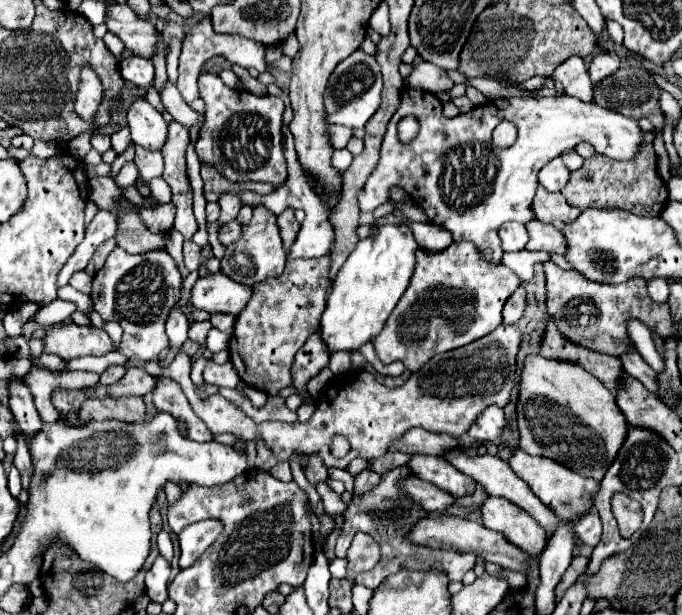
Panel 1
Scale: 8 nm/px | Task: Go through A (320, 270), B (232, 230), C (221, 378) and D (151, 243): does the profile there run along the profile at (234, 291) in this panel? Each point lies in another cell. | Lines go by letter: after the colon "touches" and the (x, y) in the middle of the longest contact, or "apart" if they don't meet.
A: touches (247, 302)
B: apart
C: apart
D: apart

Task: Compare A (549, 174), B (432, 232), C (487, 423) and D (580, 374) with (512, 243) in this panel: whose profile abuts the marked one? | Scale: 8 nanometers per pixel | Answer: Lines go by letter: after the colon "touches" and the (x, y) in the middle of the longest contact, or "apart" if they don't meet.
A: apart
B: apart
C: apart
D: apart

